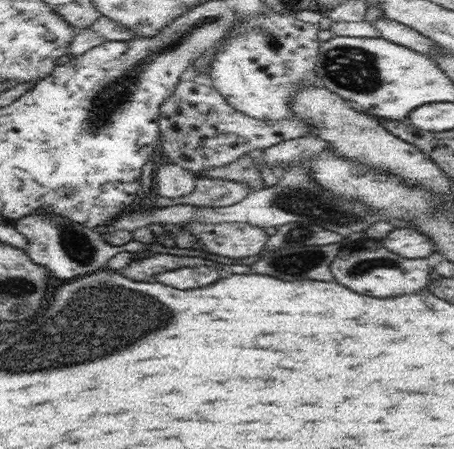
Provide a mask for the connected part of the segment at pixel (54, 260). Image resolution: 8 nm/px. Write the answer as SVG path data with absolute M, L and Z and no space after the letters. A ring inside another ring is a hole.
M32 213L18 219L16 227L27 238L25 251L30 260L48 268L52 276L66 282L106 268L106 263L112 260L112 256L121 252L120 247L108 244L104 234L98 229L91 229L56 213Z

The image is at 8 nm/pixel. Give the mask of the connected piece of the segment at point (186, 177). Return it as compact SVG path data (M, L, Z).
M174 163L160 165L155 172L154 191L160 196L180 198L195 187L196 174Z

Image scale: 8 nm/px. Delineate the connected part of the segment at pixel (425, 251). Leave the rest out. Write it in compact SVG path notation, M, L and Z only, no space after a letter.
M398 228L398 230L390 232L382 241L390 252L395 252L403 257L426 258L434 252L432 240L428 240L428 236L420 234L418 230L410 230L410 228Z

